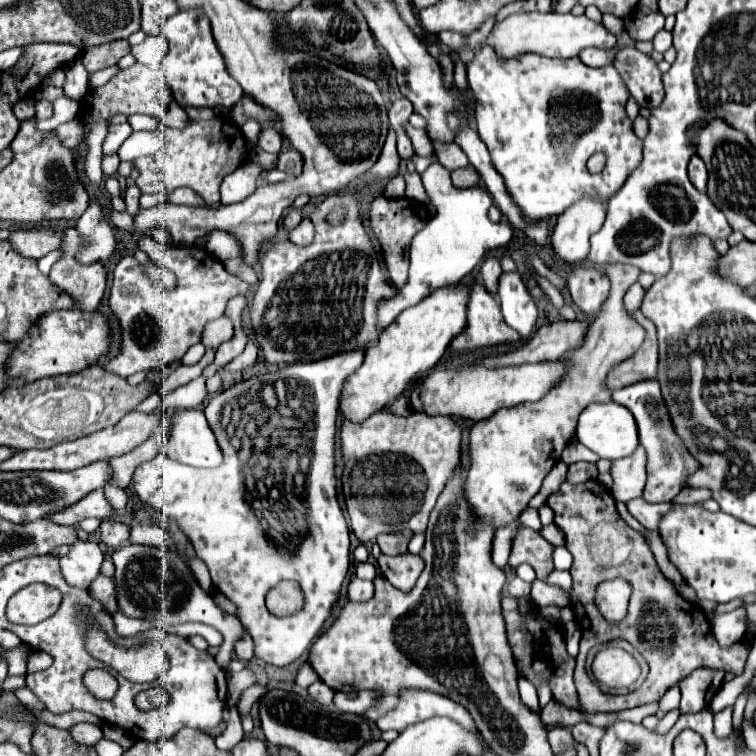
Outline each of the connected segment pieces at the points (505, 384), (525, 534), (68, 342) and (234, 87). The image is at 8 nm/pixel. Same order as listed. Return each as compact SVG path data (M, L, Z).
M560 361L512 365L500 369L486 369L480 365L454 369L434 369L428 377L418 381L410 393L410 405L418 413L426 415L448 415L464 417L470 421L488 419L502 407L514 407L524 401L538 401L544 397L564 375L564 365Z
M520 525L514 539L512 539L512 551L508 565L516 569L518 565L528 563L534 567L538 579L546 579L550 571L554 569L552 565L552 545L540 535L540 531L530 529L526 525Z
M76 309L52 311L38 317L38 321L30 327L26 339L18 341L12 347L6 373L12 379L20 381L36 381L42 377L78 373L84 367L96 363L108 351L108 345L110 345L110 331L106 319L100 313L84 315L84 311Z
M180 9L166 21L164 27L170 41L170 51L164 57L166 83L172 87L176 103L180 103L180 107L230 109L242 97L242 87L226 71L224 57L212 39L208 17L198 9Z

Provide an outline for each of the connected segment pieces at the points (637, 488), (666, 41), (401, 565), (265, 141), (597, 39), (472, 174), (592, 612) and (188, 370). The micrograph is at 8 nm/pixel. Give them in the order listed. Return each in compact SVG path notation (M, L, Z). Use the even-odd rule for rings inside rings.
M638 447L630 457L612 461L612 495L624 503L634 497L642 497L644 479L646 479L646 455L644 449Z
M660 31L656 37L654 37L654 49L656 51L660 51L660 53L664 53L666 49L670 49L672 47L672 33L668 33L668 31Z
M404 553L404 555L380 555L378 567L382 575L400 591L410 591L416 585L416 579L420 577L420 571L424 569L424 561L420 555Z
M266 127L258 139L258 147L265 151L274 152L274 155L280 153L282 149L282 135L274 127Z
M516 13L506 17L504 21L498 21L494 29L490 31L488 39L482 45L490 45L500 59L514 59L518 55L536 53L544 57L576 57L580 49L584 47L598 47L598 49L610 49L616 45L616 37L604 29L604 25L596 25L586 15L576 17L572 13Z
M464 167L464 169L456 169L452 171L454 175L454 183L460 183L460 187L474 187L478 183L478 173L474 171L474 167Z
M592 479L580 485L562 483L560 491L550 495L548 505L554 509L554 523L562 529L566 537L566 549L574 557L570 567L570 573L574 579L574 585L570 589L570 603L582 627L580 653L576 657L576 669L574 669L574 683L586 713L592 713L592 711L610 713L610 711L624 711L624 709L656 703L670 687L674 687L678 681L688 677L698 667L722 669L734 675L742 675L750 653L746 645L736 643L728 649L718 645L704 611L684 601L674 589L672 581L666 579L656 565L652 567L652 551L648 543L644 543L644 537L638 531L634 531L624 523L624 519L616 511L610 491L602 487L600 481ZM616 577L626 579L634 591L630 597L630 607L624 623L610 625L610 623L604 623L602 615L596 611L594 593L598 583L616 579ZM642 633L646 633L644 639L642 639ZM650 633L660 633L660 635L650 635ZM616 637L626 639L628 643L650 643L654 647L654 659L652 659L654 671L648 671L648 677L642 683L642 687L626 695L602 693L598 685L594 685L584 671L584 653L592 647L588 643L606 643Z
M206 349L202 359L195 365L182 365L169 375L164 375L162 382L157 388L157 393L164 397L176 388L189 383L202 375L204 368L214 360L216 351Z

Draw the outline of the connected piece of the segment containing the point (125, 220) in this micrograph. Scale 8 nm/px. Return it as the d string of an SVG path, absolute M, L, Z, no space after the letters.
M114 210L111 211L111 220L113 224L119 229L131 231L133 228L133 217L128 212L123 212L123 216L118 216Z

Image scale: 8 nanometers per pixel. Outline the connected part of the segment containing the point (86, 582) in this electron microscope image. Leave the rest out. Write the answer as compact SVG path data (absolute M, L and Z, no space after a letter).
M76 539L70 545L70 551L60 559L60 567L68 583L88 589L92 579L98 575L102 561L104 553L96 543Z

